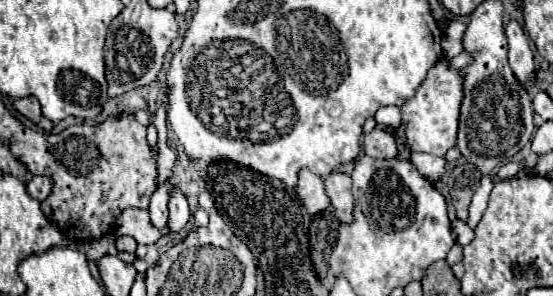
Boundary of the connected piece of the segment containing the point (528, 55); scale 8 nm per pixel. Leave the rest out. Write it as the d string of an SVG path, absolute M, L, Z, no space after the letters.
M509 20L505 28L507 40L509 40L509 64L511 70L515 72L517 80L521 84L529 84L533 74L535 74L535 64L533 64L533 52L529 46L529 38L525 36L521 24L517 20Z

